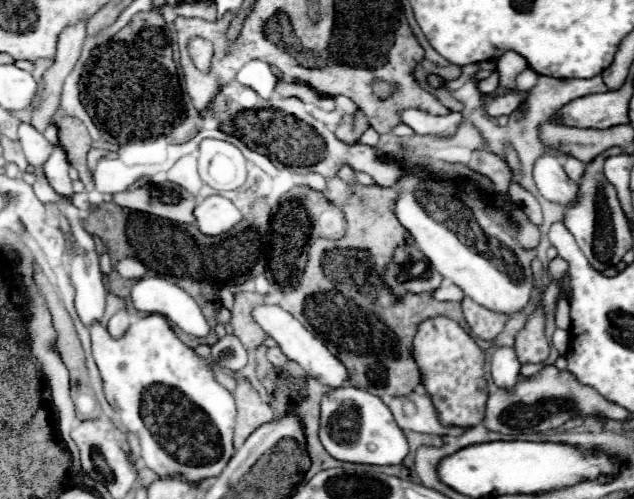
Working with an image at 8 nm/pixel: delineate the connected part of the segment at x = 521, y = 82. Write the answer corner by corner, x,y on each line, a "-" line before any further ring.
525,68
521,74
515,78
515,92
529,92
533,84
537,82
537,74
531,68

